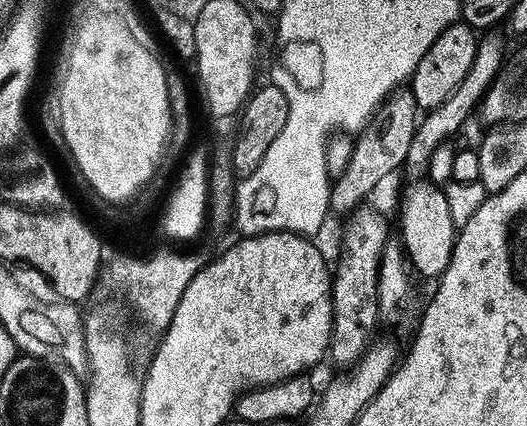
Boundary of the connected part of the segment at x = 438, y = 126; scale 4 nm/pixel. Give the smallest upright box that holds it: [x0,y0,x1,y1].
[404,33,506,181]

